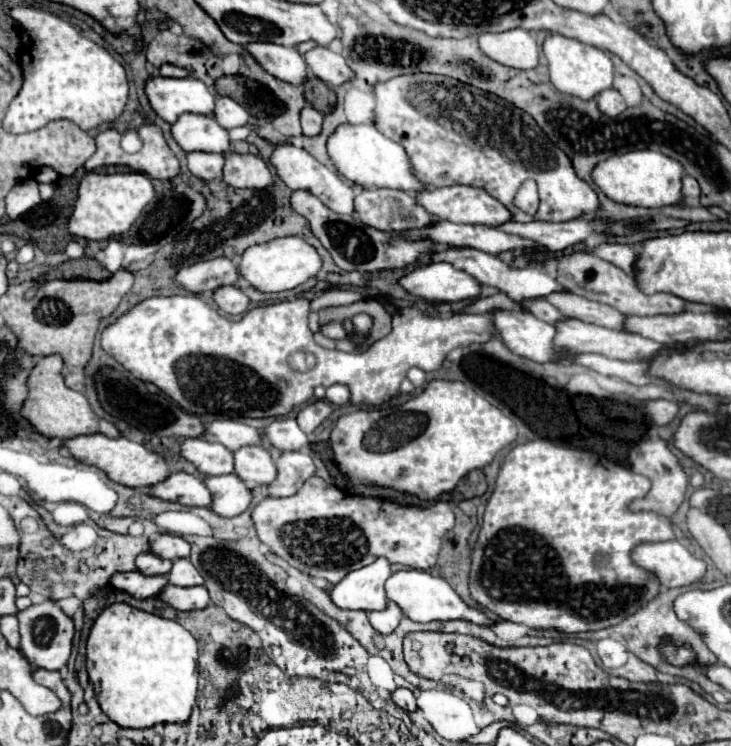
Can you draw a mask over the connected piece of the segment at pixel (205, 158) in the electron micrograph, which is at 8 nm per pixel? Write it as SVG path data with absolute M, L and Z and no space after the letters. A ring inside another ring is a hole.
M188 152L188 170L202 178L202 180L214 180L222 176L224 156L214 152Z

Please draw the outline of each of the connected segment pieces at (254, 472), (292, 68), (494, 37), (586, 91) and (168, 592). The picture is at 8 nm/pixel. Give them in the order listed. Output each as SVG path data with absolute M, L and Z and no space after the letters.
M244 446L234 452L234 474L248 484L270 484L276 478L276 464L264 446Z
M268 42L246 44L244 48L268 74L288 84L302 84L308 78L308 66L296 48L286 48Z
M514 28L498 34L482 34L478 38L480 50L510 68L536 68L538 66L538 44L528 30Z
M548 34L542 44L544 56L548 60L548 70L550 70L550 82L564 94L576 96L580 100L590 100L598 92L612 88L614 82L614 64L610 60L610 54L602 48L582 44L574 38L566 38L560 34Z
M164 586L164 592L160 592L158 600L164 600L166 604L172 604L172 608L180 612L190 612L198 608L206 608L210 602L208 590L204 586L192 586L192 588L180 588L180 586Z

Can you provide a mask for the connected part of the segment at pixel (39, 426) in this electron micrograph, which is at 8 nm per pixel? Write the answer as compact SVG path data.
M44 356L38 358L30 376L28 376L28 400L24 402L24 408L20 412L24 412L24 418L36 428L36 432L40 432L46 438L74 438L74 436L82 436L82 434L104 434L110 438L118 438L118 430L98 418L88 400L84 398L82 392L74 392L64 384L64 378L60 374L62 370L62 358L60 356Z

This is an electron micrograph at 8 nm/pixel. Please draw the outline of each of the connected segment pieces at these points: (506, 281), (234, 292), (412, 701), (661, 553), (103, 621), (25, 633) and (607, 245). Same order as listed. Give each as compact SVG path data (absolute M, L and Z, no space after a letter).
M448 248L448 250L440 250L440 252L436 252L436 256L432 256L432 262L448 262L454 268L460 268L462 272L468 272L480 284L494 286L494 288L498 288L500 292L508 294L512 300L518 300L518 302L526 300L526 298L544 298L550 292L564 292L564 288L552 276L548 276L542 268L528 266L528 268L518 270L518 268L512 268L512 266L504 264L498 256L486 254L486 252L476 250L476 248Z
M220 286L220 288L214 290L212 298L214 298L216 306L218 306L222 312L230 314L230 316L234 316L234 314L244 314L244 312L250 308L248 296L246 296L240 288L236 288L236 286Z
M398 688L392 692L392 700L396 706L400 706L406 712L414 712L416 710L416 698L408 688Z
M678 540L638 544L632 550L632 560L646 572L652 572L664 588L690 586L706 574L704 560L692 556Z
M112 604L102 610L86 644L86 672L104 714L122 728L152 728L154 724L182 724L190 718L198 692L198 646L194 636L176 620L136 610L128 604Z
M46 600L42 604L18 612L16 616L20 620L20 636L22 636L20 652L28 658L28 662L34 668L44 668L44 670L60 670L62 666L66 666L72 650L74 624L64 612L52 600Z
M602 242L592 250L594 256L598 256L606 262L612 262L614 266L622 268L626 274L634 274L634 262L639 253L639 244L612 244L612 242Z

